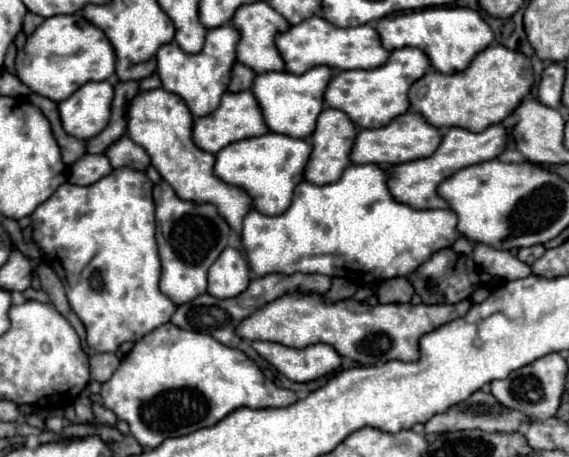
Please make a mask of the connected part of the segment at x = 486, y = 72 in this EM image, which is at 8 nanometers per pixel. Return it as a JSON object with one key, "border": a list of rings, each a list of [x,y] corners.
{"border":[[[488,46],[462,72],[442,74],[430,68],[426,76],[412,84],[408,98],[410,108],[418,110],[436,128],[458,126],[478,132],[510,116],[514,112],[514,106],[518,106],[518,102],[522,102],[522,98],[526,98],[532,88],[534,70],[528,56],[506,46]]]}

